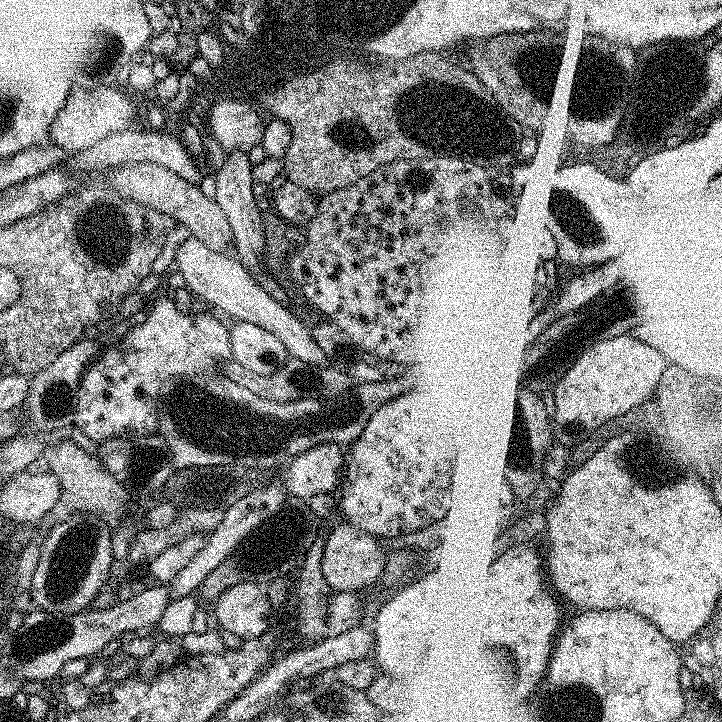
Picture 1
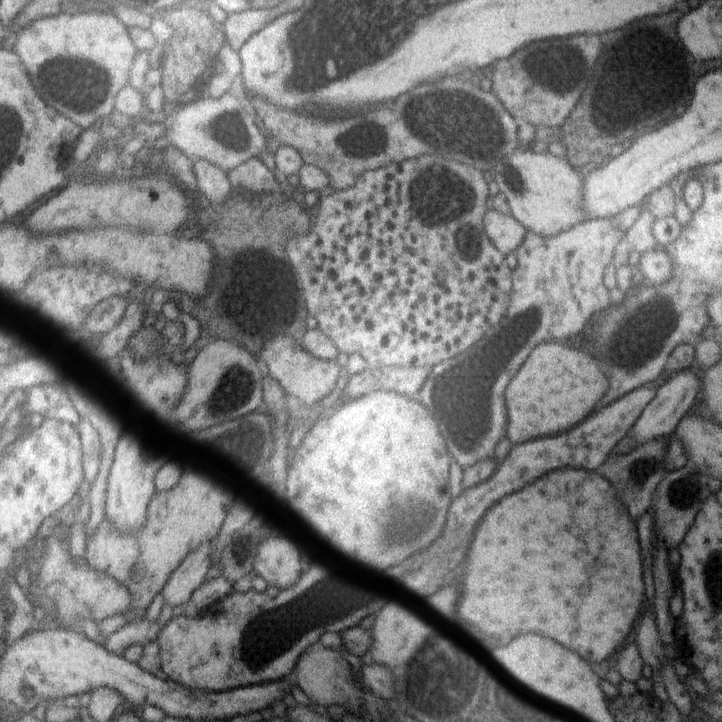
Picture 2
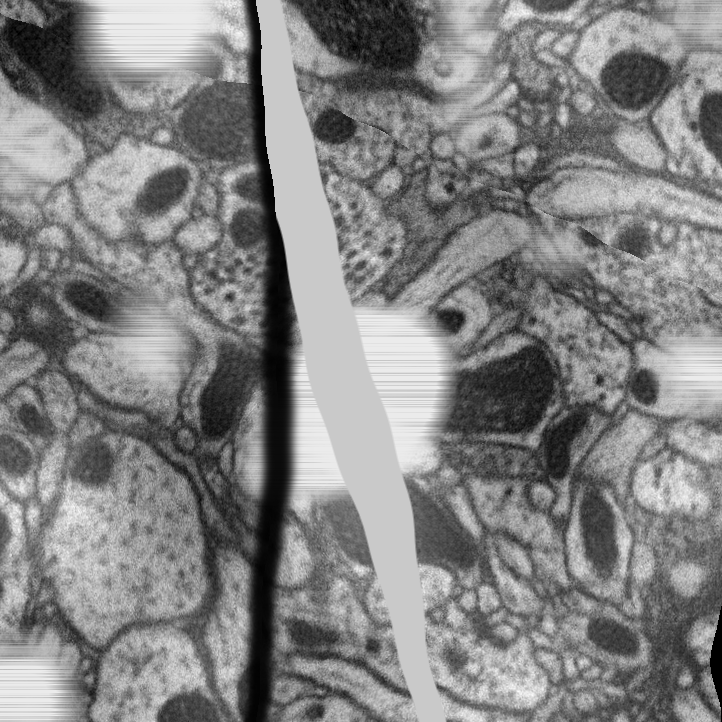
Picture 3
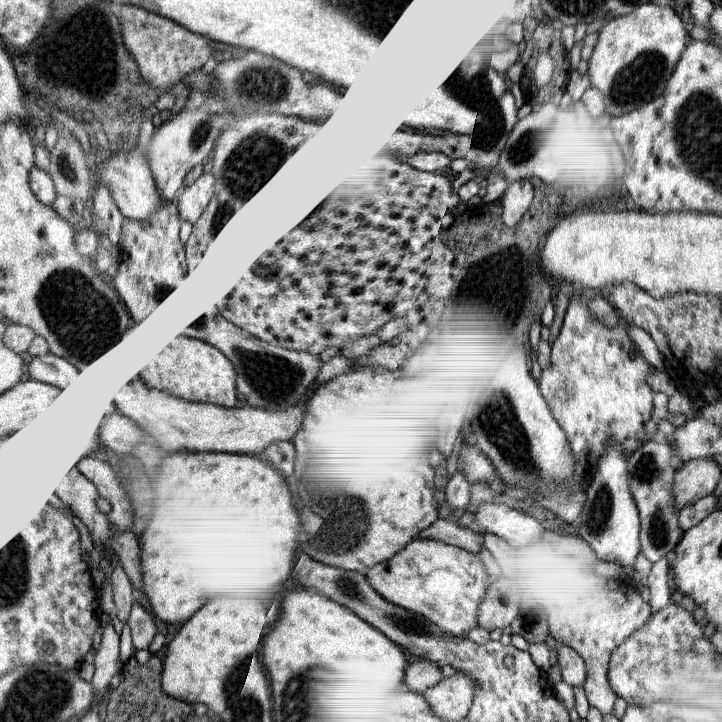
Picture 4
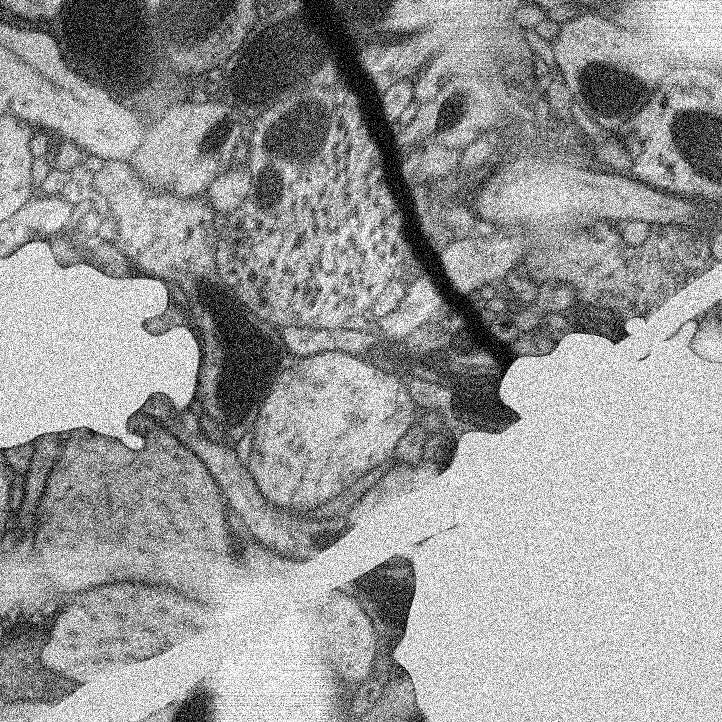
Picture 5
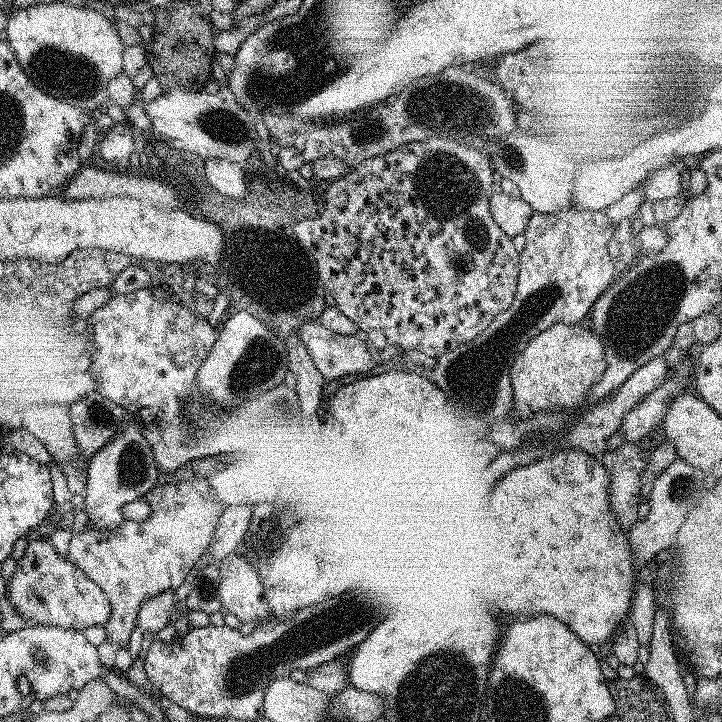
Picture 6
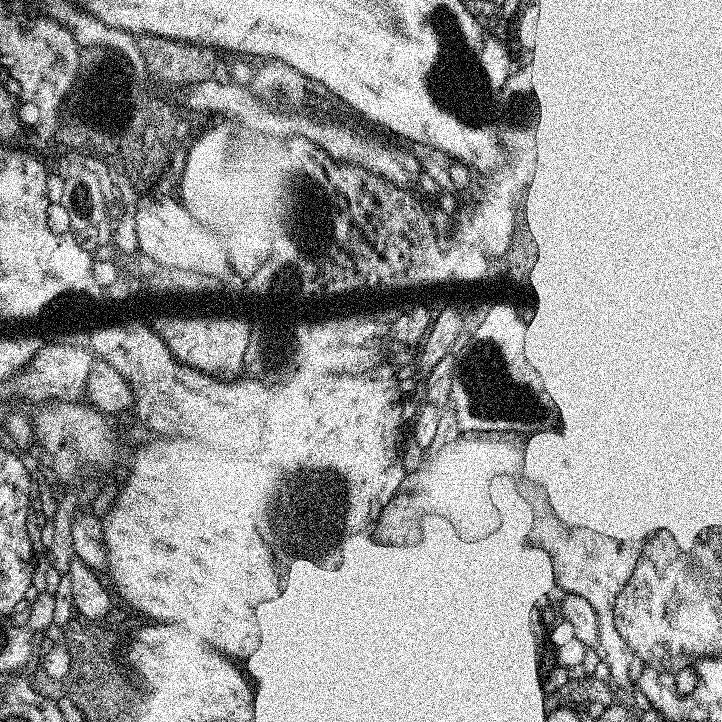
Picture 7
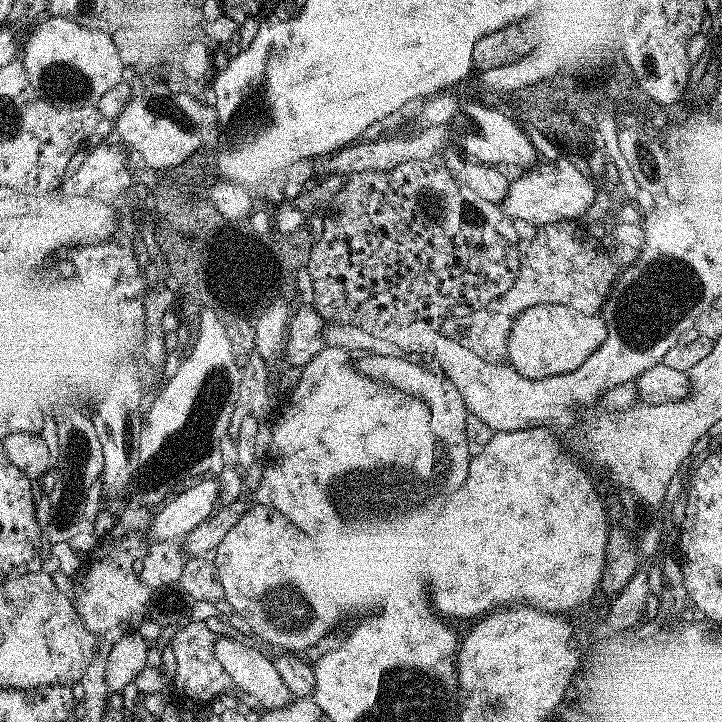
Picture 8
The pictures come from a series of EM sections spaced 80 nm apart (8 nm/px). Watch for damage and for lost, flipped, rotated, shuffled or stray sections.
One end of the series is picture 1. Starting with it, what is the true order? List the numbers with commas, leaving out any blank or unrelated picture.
1, 3, 5, 2, 6, 4, 7, 8

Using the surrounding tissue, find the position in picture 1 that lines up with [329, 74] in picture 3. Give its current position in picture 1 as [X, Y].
[386, 62]

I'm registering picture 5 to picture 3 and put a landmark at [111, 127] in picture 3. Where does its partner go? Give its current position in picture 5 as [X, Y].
[158, 98]

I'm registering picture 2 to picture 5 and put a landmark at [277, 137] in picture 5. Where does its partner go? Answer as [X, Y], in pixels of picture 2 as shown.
[466, 196]

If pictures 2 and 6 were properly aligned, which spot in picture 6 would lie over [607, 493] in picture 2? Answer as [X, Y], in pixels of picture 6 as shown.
[613, 482]

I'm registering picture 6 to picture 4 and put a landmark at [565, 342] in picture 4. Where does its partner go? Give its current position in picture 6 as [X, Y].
[174, 302]

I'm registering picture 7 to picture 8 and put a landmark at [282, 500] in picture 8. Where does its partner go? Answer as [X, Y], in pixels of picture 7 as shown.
[396, 480]

